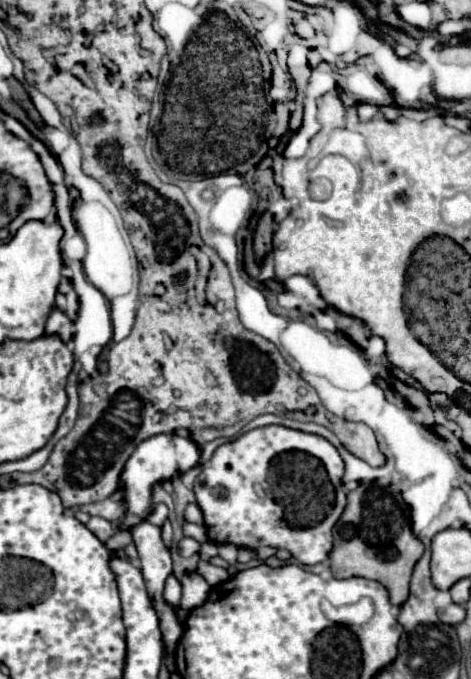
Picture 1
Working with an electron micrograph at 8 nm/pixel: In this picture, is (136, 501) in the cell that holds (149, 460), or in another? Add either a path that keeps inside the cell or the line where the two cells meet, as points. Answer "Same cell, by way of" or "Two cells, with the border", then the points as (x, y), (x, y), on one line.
Same cell, by way of (138, 481)

